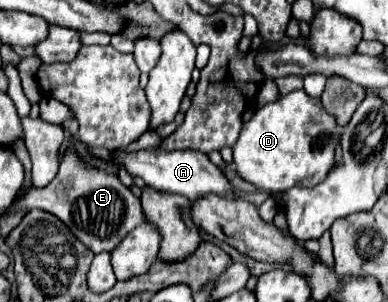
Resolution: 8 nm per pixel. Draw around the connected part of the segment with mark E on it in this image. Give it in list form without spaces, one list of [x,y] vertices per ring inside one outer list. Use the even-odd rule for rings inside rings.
[[[72,149],[64,155],[54,181],[42,189],[32,187],[18,201],[18,205],[22,209],[42,209],[46,213],[56,215],[70,227],[78,241],[82,241],[96,255],[102,251],[110,253],[112,249],[116,249],[116,245],[136,225],[144,221],[140,199],[128,187],[124,187],[116,175],[108,175],[98,169],[88,169]]]

